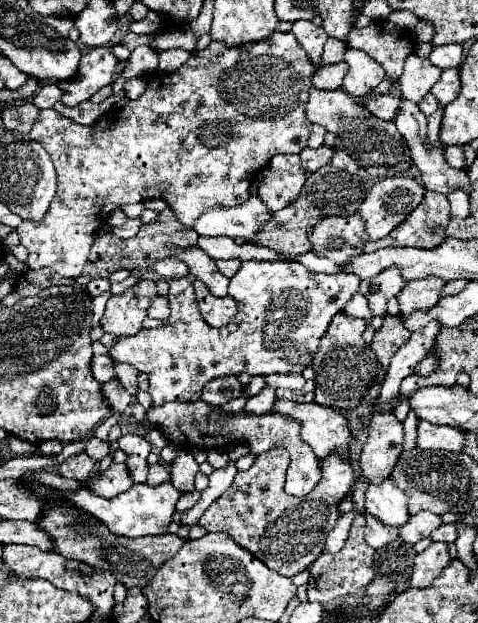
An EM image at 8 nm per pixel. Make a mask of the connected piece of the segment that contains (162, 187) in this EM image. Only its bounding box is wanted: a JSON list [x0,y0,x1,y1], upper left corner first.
[16,33,316,277]

